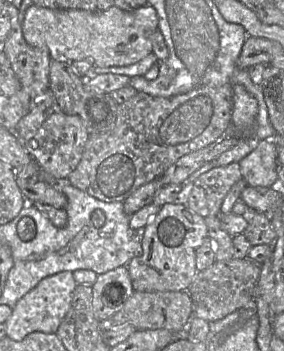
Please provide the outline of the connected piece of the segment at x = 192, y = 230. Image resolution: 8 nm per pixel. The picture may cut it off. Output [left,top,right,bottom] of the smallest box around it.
[127,203,208,291]

